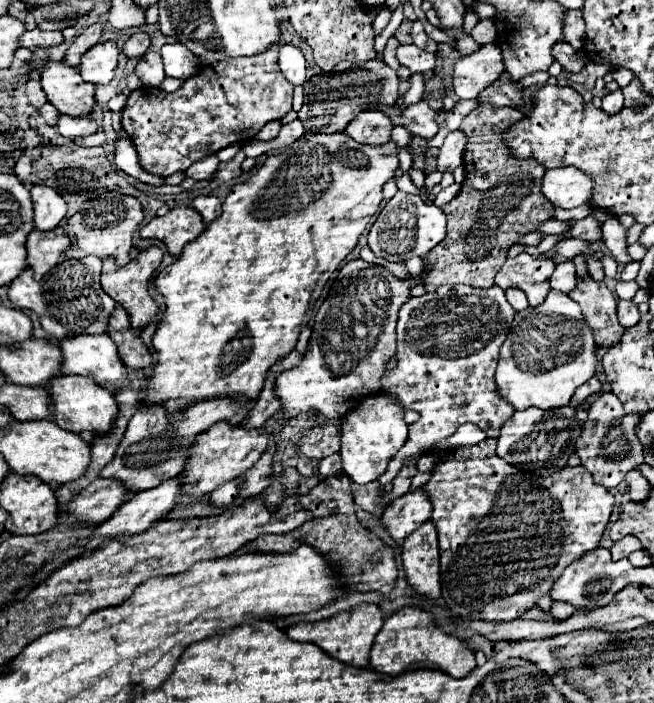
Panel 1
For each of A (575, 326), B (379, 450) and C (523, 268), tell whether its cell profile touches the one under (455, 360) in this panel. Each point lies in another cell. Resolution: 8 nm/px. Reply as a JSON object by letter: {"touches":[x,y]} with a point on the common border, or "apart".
{"A":{"touches":[497,366]},"B":{"touches":[395,454]},"C":{"touches":[499,286]}}

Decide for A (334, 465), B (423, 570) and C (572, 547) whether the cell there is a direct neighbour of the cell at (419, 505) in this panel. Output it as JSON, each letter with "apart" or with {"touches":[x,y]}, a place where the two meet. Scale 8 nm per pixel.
{"A":"apart","B":{"touches":[414,529]},"C":{"touches":[430,501]}}

